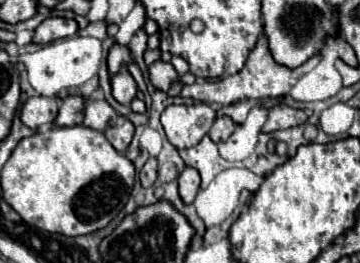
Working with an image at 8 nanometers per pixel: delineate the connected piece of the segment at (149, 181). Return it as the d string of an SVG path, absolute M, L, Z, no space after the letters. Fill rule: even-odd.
M155 157L147 159L147 163L143 165L139 177L141 177L143 187L151 187L155 183L155 179L157 179L157 159Z

